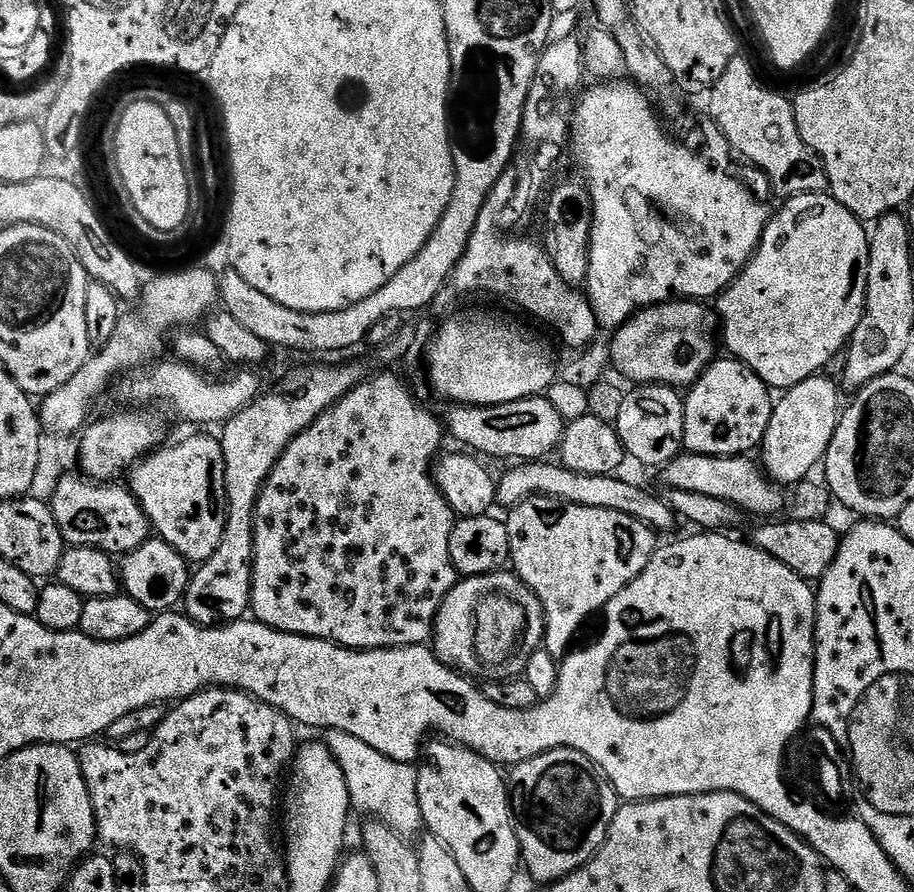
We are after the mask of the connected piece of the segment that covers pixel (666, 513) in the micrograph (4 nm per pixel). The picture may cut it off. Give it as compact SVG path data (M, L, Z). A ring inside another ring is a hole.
M520 462L504 477L499 477L496 485L496 499L502 505L515 506L526 502L535 496L549 496L555 500L565 500L568 504L578 506L594 506L598 510L618 510L618 514L630 514L630 518L638 518L646 527L663 534L672 523L677 523L678 517L672 507L659 495L647 492L628 480L623 480L623 475L591 476L578 474L574 470L565 468L559 462Z

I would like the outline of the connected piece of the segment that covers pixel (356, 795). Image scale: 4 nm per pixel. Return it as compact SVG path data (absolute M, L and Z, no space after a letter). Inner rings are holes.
M328 732L326 743L338 766L342 766L348 787L348 799L355 811L357 808L358 811L365 812L365 817L380 820L401 834L421 831L418 774L413 765L394 762L394 758L378 754L374 746L366 746L366 742L354 738L354 734Z

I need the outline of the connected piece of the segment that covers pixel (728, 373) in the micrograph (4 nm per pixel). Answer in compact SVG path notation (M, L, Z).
M735 358L713 359L684 396L685 453L694 456L743 456L764 443L774 396L754 370Z

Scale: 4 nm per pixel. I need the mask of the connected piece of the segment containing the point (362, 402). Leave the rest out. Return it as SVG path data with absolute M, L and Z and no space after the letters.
M392 372L366 378L350 394L346 394L330 410L323 412L309 428L294 437L278 458L274 470L264 483L256 503L254 546L252 547L252 602L250 612L259 623L315 640L331 640L341 648L408 648L413 642L431 641L436 615L458 579L456 567L450 562L450 530L454 513L440 493L434 475L434 461L440 443L446 440L446 428L432 412L427 412L408 393L404 380Z

